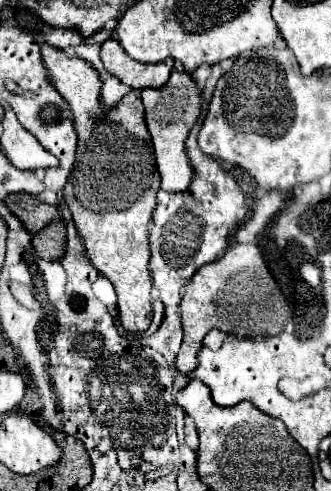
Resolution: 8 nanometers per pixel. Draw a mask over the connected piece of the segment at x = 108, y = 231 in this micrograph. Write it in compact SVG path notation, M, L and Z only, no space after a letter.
M42 43L40 51L50 85L72 109L78 135L74 169L62 193L64 201L92 265L108 277L116 289L122 327L128 333L142 335L152 321L148 223L160 189L160 173L156 169L150 131L144 121L144 105L140 97L130 91L118 105L104 107L100 101L102 79L88 61L68 57L62 49L50 47L48 43Z

